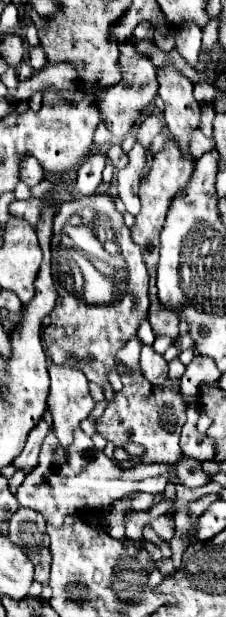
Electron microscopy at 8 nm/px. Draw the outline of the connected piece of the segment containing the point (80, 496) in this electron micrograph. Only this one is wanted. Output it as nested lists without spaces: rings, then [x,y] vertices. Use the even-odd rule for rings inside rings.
[[[78,429],[78,441],[72,443],[72,449],[60,447],[56,435],[50,431],[42,443],[40,463],[30,475],[26,475],[24,483],[18,487],[16,499],[20,507],[34,509],[42,513],[42,517],[48,523],[60,527],[66,515],[110,505],[116,499],[130,495],[132,491],[160,495],[164,493],[170,481],[180,483],[188,489],[196,489],[206,485],[210,481],[210,475],[204,473],[200,461],[188,455],[182,455],[176,463],[150,463],[150,465],[134,465],[130,469],[122,469],[118,463],[114,463],[102,451],[98,451],[92,445],[92,439],[82,429]]]

